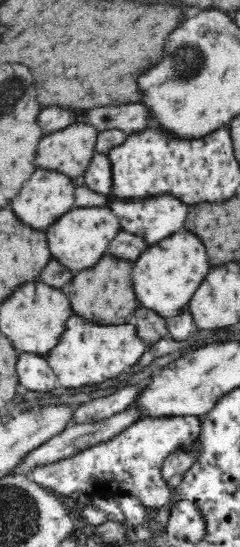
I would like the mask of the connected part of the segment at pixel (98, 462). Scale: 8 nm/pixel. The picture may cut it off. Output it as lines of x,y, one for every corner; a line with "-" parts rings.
199,416
148,417
140,418
122,433
108,441
82,449
66,459
36,465
28,473
30,479
51,492
70,496
83,493
88,498
114,498
130,494
137,497
146,507
162,507
170,499
170,489
162,477
161,467
166,457
180,445
195,443
200,448

